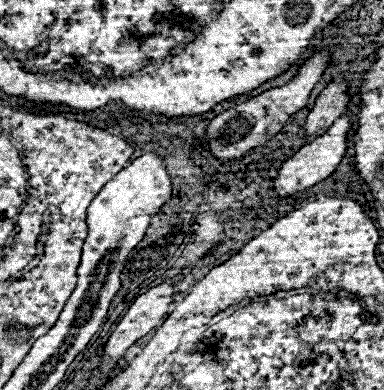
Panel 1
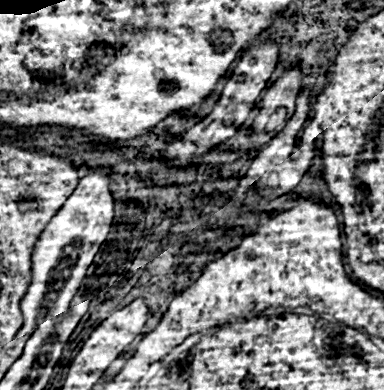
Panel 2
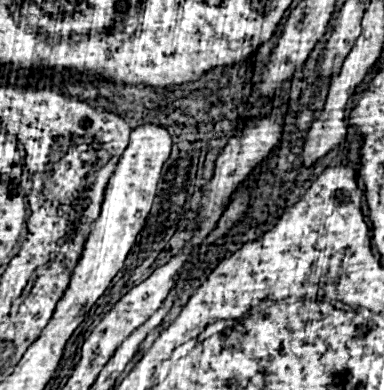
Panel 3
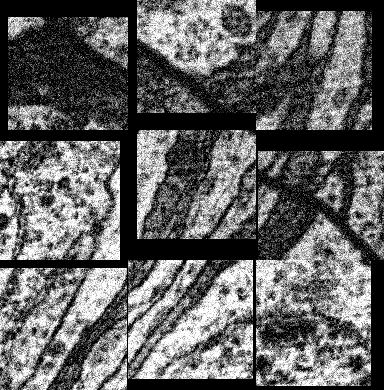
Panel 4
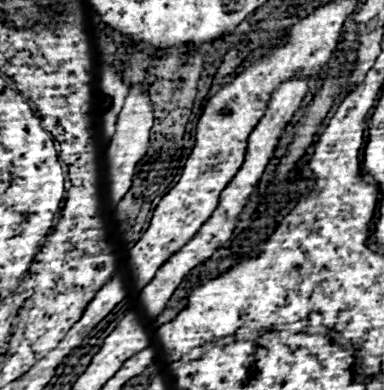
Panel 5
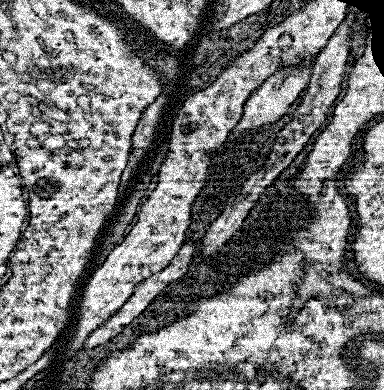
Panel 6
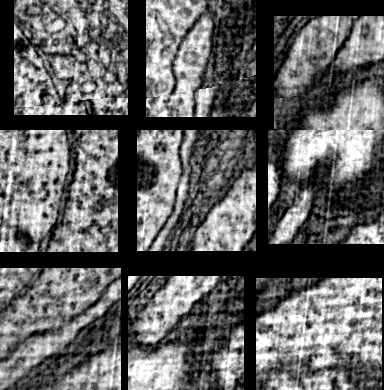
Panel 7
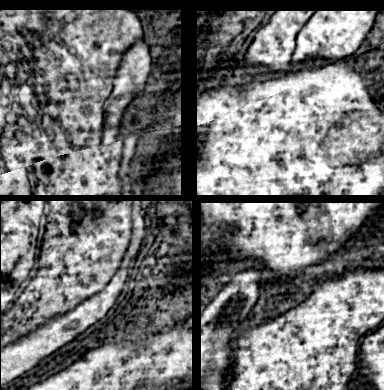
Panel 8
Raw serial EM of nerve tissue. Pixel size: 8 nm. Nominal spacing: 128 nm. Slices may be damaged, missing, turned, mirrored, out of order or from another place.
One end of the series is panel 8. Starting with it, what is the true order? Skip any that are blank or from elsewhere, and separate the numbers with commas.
8, 7, 6, 5, 4, 3, 2, 1

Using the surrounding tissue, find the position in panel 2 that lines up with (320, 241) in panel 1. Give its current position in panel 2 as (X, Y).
(284, 257)

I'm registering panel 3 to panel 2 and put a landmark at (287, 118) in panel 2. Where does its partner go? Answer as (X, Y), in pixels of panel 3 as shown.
(334, 87)

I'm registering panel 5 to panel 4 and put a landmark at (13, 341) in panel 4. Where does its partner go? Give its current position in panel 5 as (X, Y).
(32, 310)

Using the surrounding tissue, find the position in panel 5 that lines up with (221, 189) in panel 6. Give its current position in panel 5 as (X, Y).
(252, 173)

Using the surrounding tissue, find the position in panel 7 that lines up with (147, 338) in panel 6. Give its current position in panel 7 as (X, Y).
(232, 315)

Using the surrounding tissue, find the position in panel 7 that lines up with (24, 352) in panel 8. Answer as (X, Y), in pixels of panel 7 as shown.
(45, 327)

